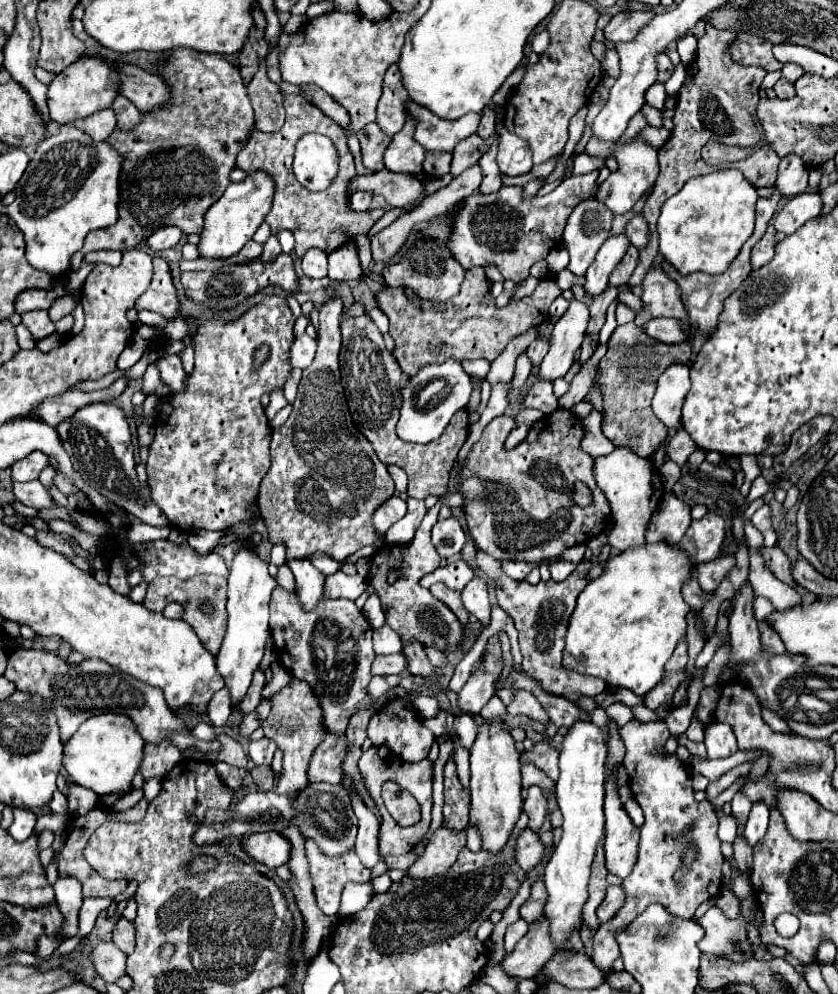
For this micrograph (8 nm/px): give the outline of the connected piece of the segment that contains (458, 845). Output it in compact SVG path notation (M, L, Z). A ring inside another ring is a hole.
M439 827L431 837L431 851L425 851L423 857L409 867L407 875L413 879L443 875L457 861L457 855L465 843L465 831Z

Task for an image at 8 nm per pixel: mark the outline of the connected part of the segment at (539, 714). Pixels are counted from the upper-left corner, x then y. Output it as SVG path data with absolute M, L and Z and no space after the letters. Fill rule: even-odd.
M525 691L515 693L515 699L507 707L507 713L509 715L525 715L525 717L541 723L541 725L549 723L549 717L547 717L543 705L539 705L539 701L537 701L537 697L533 693L525 693Z

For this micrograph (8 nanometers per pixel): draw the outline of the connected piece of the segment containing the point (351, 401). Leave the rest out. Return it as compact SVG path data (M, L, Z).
M343 313L341 321L341 385L345 389L349 413L357 425L357 429L367 437L367 441L373 445L379 461L385 465L399 465L407 477L409 497L425 499L429 495L441 497L447 493L449 485L449 473L453 469L453 463L457 461L457 453L467 441L467 411L461 409L455 413L455 417L449 421L447 429L437 441L431 441L427 445L413 445L405 443L395 435L395 425L399 421L399 409L401 409L401 389L409 381L409 375L405 375L395 357L387 351L383 335L375 327L375 323L367 317L351 317Z

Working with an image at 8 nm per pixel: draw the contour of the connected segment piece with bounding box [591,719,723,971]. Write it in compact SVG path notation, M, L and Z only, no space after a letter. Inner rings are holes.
M633 719L625 727L619 729L619 737L625 743L625 759L623 765L629 773L629 787L633 791L635 801L641 805L645 815L645 825L641 829L641 843L639 843L639 859L635 863L635 869L631 875L623 881L625 897L623 909L607 921L601 923L595 937L593 937L593 963L605 971L613 965L613 961L619 957L619 945L615 941L615 935L645 911L647 905L659 903L665 905L669 913L683 919L693 919L695 909L707 901L713 899L721 891L721 841L717 837L717 825L719 819L707 801L695 801L693 789L691 789L691 775L687 773L685 765L675 757L667 755L665 759L651 755L653 749L663 749L663 743L671 737L665 721L655 723L641 723ZM687 825L693 825L689 833L683 833ZM687 843L693 843L699 849L699 855L691 867L691 871L685 875L683 885L677 885L673 881L675 869L681 865L681 853Z

